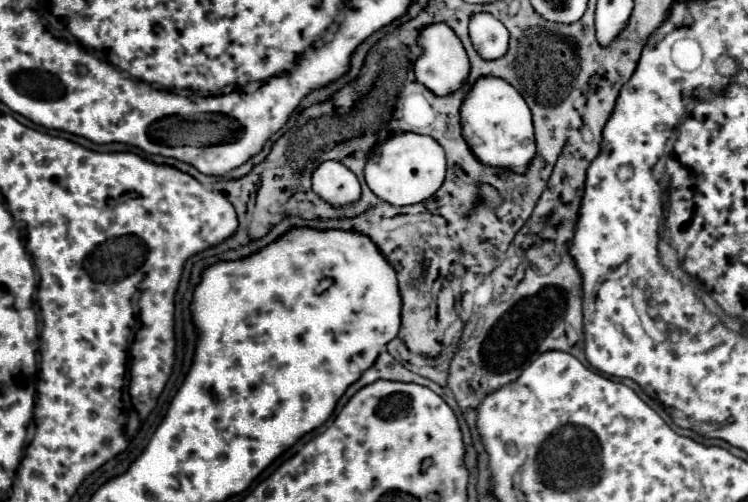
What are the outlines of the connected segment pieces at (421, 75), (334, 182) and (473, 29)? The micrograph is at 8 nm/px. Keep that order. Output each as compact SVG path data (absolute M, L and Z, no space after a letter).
M433 22L433 24L423 26L417 34L417 44L423 48L423 54L417 58L413 70L415 70L417 80L425 84L431 92L443 96L457 90L467 80L469 60L467 60L461 40L455 36L451 26L447 26L445 22Z
M337 160L321 162L313 170L311 182L313 182L313 192L323 200L331 202L333 206L355 202L361 196L361 186L357 176Z
M475 12L469 20L469 36L481 58L499 58L507 52L509 32L501 20L487 12Z

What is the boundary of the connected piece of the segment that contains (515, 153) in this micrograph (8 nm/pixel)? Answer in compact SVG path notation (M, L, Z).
M479 76L461 104L461 128L463 138L471 146L473 154L487 166L511 168L513 172L525 172L527 164L535 156L535 138L531 112L523 96L503 78Z

